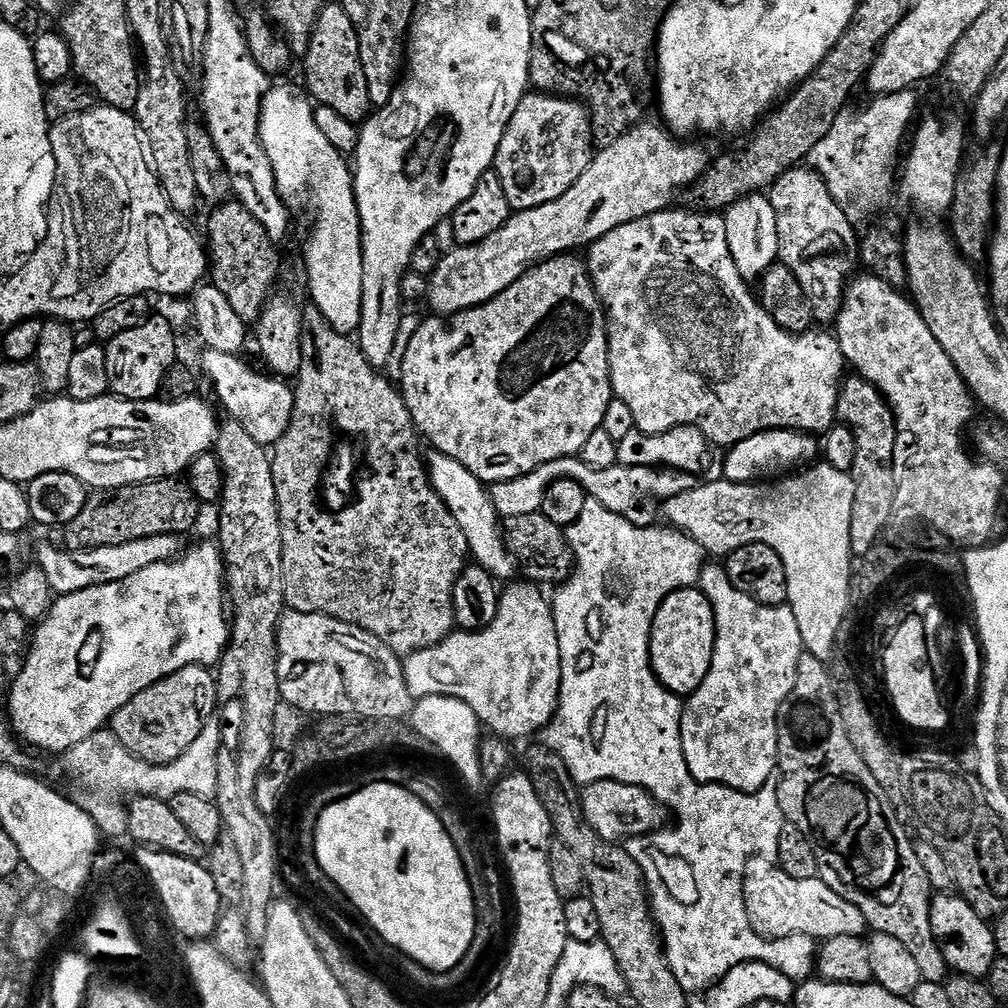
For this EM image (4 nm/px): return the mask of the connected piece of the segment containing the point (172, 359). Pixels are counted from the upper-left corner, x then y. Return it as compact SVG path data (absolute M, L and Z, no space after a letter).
M159 314L148 317L142 326L118 334L118 338L107 341L106 370L110 370L111 395L121 400L154 400L161 395L164 379L172 365L177 363L176 336L172 328Z

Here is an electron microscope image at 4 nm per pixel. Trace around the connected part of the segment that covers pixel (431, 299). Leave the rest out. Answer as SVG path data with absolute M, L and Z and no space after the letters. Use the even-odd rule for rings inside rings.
M641 122L631 129L622 138L618 138L612 144L601 147L599 151L592 157L592 165L586 170L586 174L582 174L582 178L578 178L578 182L574 182L574 186L570 186L570 190L566 190L566 194L562 194L562 198L554 198L554 202L546 202L546 206L538 206L530 210L522 210L521 212L513 211L509 215L507 222L498 230L494 230L494 234L490 234L486 238L476 241L474 244L466 244L463 246L456 246L451 251L445 251L440 258L440 264L434 269L428 281L428 294L426 297L426 304L433 308L433 313L439 314L444 318L451 318L458 312L464 312L468 308L477 308L480 304L484 304L487 300L493 300L498 294L502 294L502 290L506 290L514 282L518 282L518 278L522 278L524 273L529 268L535 268L537 264L553 257L563 256L565 254L575 253L575 248L581 250L587 249L594 242L601 240L606 234L610 234L610 230L618 230L618 226L626 226L631 220L638 218L646 218L655 212L665 211L669 207L668 204L672 199L677 199L678 194L683 193L684 189L689 188L692 183L700 175L702 175L710 163L710 155L704 148L699 148L698 145L692 144L696 142L685 142L683 139L677 138L668 131L667 127L661 126L659 123L648 124L649 122Z

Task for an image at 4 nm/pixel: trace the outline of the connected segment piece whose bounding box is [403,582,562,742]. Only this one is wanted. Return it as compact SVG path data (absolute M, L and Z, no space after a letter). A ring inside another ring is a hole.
M509 583L501 591L498 614L494 622L490 622L490 626L486 626L480 632L453 631L452 635L442 642L412 652L403 661L406 686L416 700L427 696L458 698L466 702L470 710L474 710L481 725L489 733L503 736L509 742L520 740L523 736L532 736L535 732L543 733L547 729L548 723L560 707L562 678L558 630L554 626L549 597L544 597L532 584L516 583Z

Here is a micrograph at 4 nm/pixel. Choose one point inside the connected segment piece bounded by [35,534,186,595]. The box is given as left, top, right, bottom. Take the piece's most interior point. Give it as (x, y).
(67, 571)

